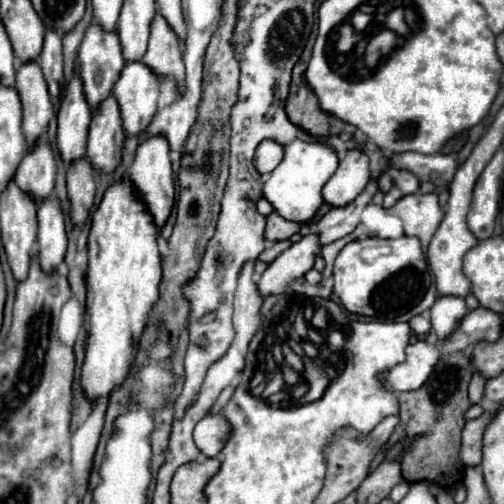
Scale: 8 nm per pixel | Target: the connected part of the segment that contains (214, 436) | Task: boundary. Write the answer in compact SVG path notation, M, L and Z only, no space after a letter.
M207 413L195 427L195 445L207 457L217 457L231 437L231 425L227 423L223 413Z

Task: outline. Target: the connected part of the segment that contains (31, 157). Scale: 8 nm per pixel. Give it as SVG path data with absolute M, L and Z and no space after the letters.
M39 141L33 151L23 157L15 173L15 183L35 203L51 197L55 185L55 157L49 143Z

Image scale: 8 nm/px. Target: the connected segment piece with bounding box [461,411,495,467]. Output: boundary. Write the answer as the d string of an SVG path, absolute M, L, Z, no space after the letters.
M483 413L477 419L471 419L465 423L463 429L463 445L461 445L461 463L465 467L469 465L479 465L481 463L481 447L483 447L483 433L485 427L491 423L495 413Z

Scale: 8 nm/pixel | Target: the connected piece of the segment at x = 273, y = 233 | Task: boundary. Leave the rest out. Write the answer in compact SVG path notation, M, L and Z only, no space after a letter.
M273 211L267 217L267 229L265 229L265 239L269 241L281 241L281 239L289 239L291 235L299 233L303 223L295 223L295 221L287 221L283 219L277 211Z

